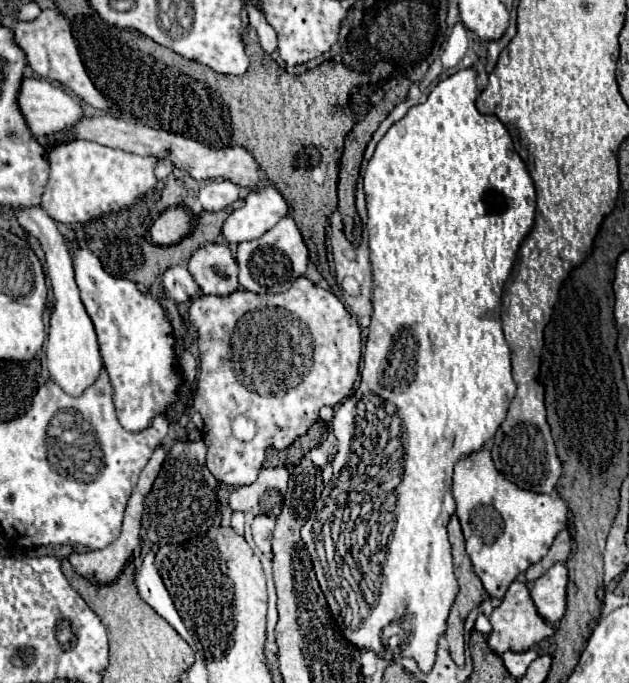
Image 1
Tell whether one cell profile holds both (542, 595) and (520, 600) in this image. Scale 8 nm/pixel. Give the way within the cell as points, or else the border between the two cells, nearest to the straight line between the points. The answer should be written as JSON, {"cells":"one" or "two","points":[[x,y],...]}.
{"cells":"two","points":[[530,586],[531,599],[537,608],[537,613],[543,618],[545,623],[555,627]]}

